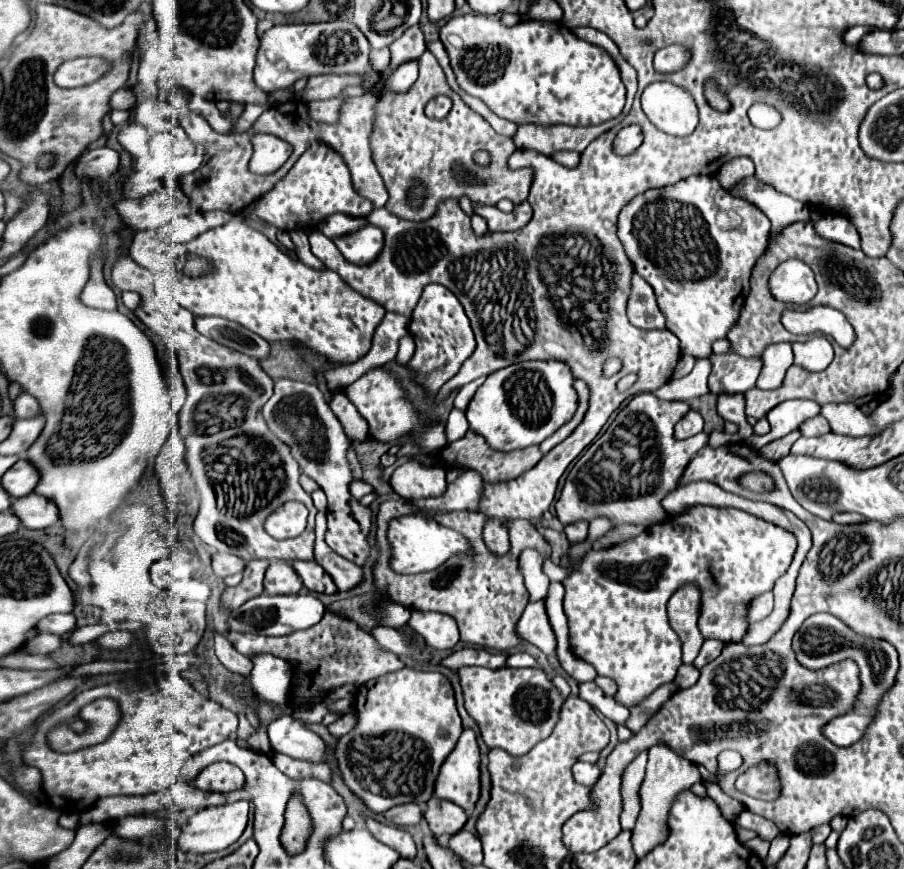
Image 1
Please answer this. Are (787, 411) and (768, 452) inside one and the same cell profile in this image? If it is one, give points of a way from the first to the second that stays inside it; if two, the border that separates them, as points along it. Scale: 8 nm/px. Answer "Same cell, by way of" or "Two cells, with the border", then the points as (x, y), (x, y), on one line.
Two cells, with the border (758, 452), (764, 446), (770, 444), (770, 442), (783, 438), (792, 431), (799, 429)

